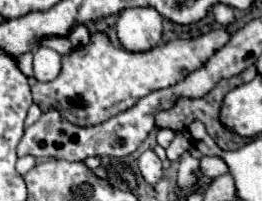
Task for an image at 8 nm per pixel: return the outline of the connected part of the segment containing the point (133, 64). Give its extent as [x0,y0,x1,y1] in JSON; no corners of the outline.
[28,29,230,127]

